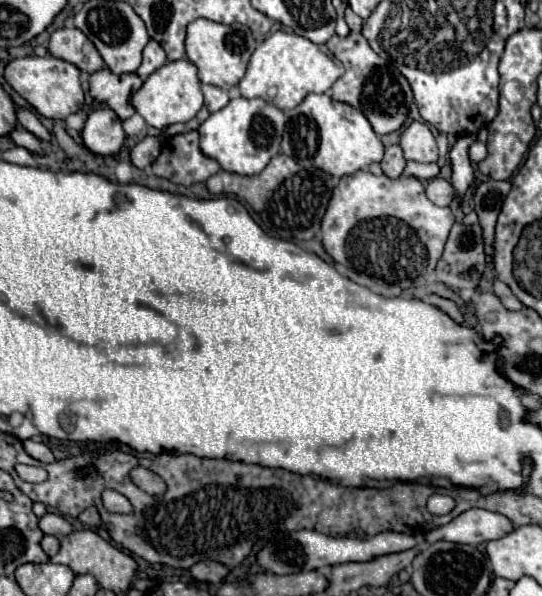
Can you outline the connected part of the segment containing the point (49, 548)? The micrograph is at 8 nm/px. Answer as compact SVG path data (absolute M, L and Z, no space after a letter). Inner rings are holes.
M44 535L44 539L42 539L42 549L44 549L44 553L46 553L48 557L52 557L52 555L58 553L60 541L58 541L56 537L52 537L52 535Z

